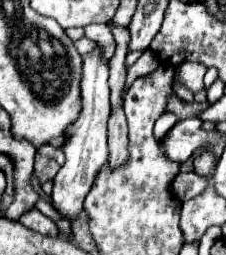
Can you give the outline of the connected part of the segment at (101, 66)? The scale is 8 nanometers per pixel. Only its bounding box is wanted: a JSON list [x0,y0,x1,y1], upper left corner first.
[53,45,110,219]

